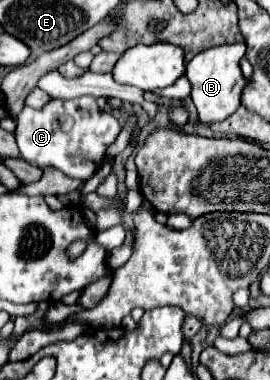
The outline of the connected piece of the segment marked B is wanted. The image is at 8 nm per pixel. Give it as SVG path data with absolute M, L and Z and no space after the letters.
M225 44L225 46L213 46L203 52L199 52L189 64L187 64L187 80L191 82L191 100L199 112L199 120L203 124L219 122L231 116L241 102L241 90L247 86L245 76L239 68L239 58L243 58L245 46L243 44Z

